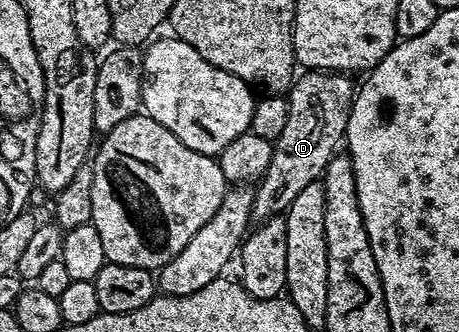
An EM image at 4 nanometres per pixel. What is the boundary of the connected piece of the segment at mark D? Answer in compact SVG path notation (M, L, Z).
M306 69L291 83L285 96L288 122L284 124L280 137L273 142L272 161L266 174L254 187L251 220L279 218L307 185L321 180L328 161L332 161L346 137L348 117L356 94L356 83L350 79L353 78L341 71Z

